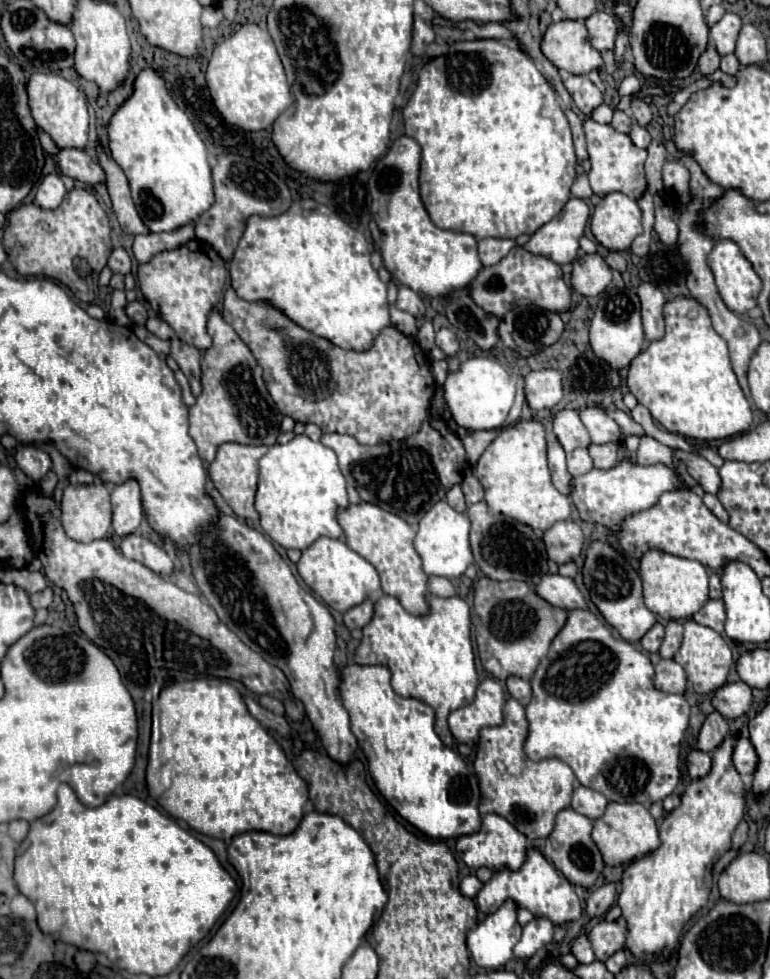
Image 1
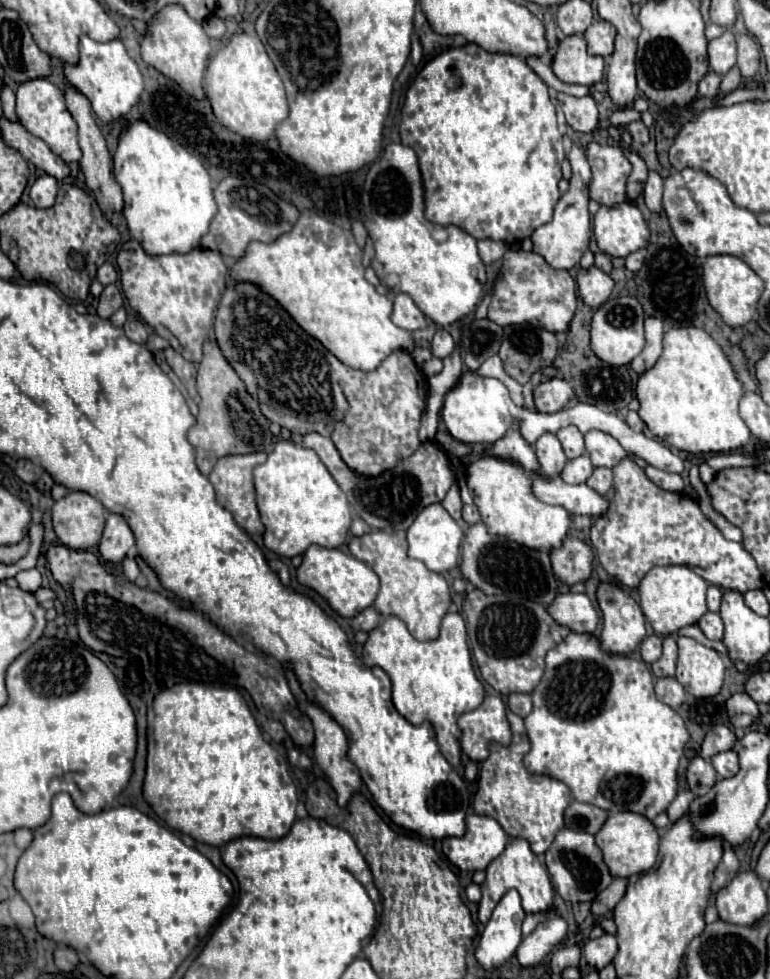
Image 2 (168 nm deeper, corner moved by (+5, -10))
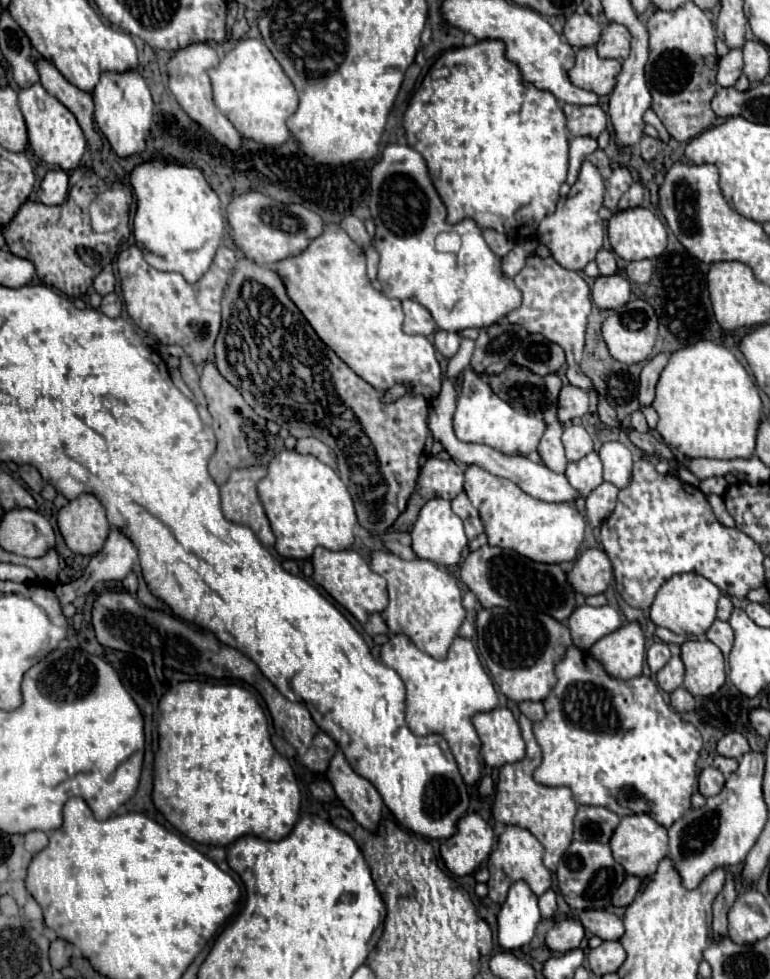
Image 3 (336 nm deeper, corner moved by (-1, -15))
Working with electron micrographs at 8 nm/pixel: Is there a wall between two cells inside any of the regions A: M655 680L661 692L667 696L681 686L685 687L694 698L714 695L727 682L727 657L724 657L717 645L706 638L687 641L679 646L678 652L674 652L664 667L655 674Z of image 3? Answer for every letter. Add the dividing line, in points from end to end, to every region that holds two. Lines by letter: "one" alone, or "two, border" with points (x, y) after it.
A: two, border (678, 652), (684, 666), (682, 685)

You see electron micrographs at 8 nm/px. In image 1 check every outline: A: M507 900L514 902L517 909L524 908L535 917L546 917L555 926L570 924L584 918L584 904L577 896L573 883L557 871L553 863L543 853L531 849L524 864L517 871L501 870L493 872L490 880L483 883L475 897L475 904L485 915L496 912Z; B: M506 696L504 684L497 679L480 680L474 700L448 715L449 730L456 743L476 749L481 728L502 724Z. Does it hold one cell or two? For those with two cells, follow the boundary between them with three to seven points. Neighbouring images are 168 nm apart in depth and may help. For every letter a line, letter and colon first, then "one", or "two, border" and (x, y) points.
A: one
B: one

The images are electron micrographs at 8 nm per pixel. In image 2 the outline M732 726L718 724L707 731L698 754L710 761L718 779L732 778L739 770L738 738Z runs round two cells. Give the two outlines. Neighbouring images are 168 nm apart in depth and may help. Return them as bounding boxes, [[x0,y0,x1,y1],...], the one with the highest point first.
[[698,724,738,761],[710,750,739,779]]

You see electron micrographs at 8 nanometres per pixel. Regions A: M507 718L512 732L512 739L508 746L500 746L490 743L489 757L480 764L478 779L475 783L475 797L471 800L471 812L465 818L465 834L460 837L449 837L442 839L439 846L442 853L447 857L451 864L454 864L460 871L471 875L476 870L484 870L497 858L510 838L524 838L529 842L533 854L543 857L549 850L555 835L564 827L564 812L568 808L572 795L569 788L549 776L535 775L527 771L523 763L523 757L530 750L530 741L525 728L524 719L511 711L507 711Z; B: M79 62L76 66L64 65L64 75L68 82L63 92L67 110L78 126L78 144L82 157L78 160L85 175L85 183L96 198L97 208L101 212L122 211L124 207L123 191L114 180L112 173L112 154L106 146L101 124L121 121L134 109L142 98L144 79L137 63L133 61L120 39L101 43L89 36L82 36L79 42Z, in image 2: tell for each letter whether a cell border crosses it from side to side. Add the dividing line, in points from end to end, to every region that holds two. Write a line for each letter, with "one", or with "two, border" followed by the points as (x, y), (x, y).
A: two, border (471, 812), (492, 817), (510, 837)
B: two, border (69, 85), (71, 84), (76, 87), (88, 99), (91, 111), (100, 124)

